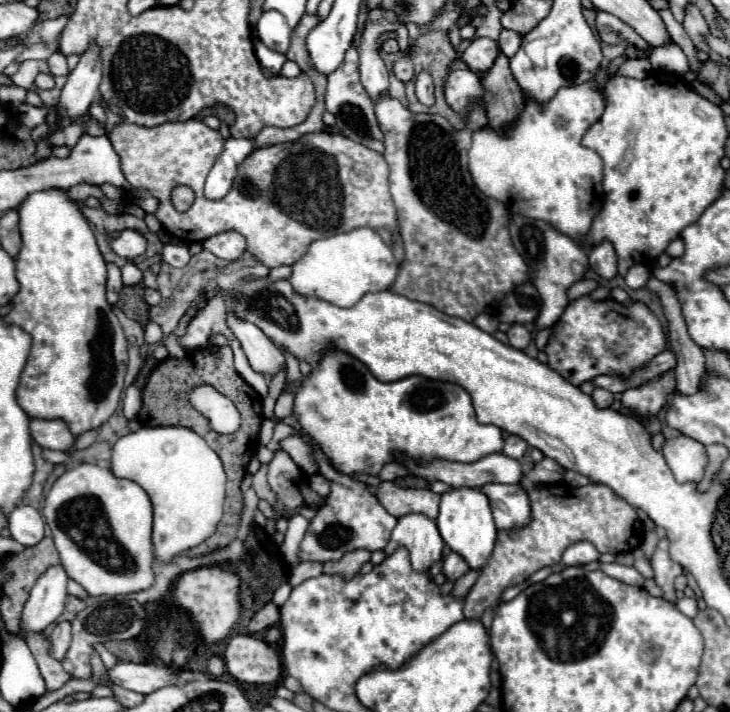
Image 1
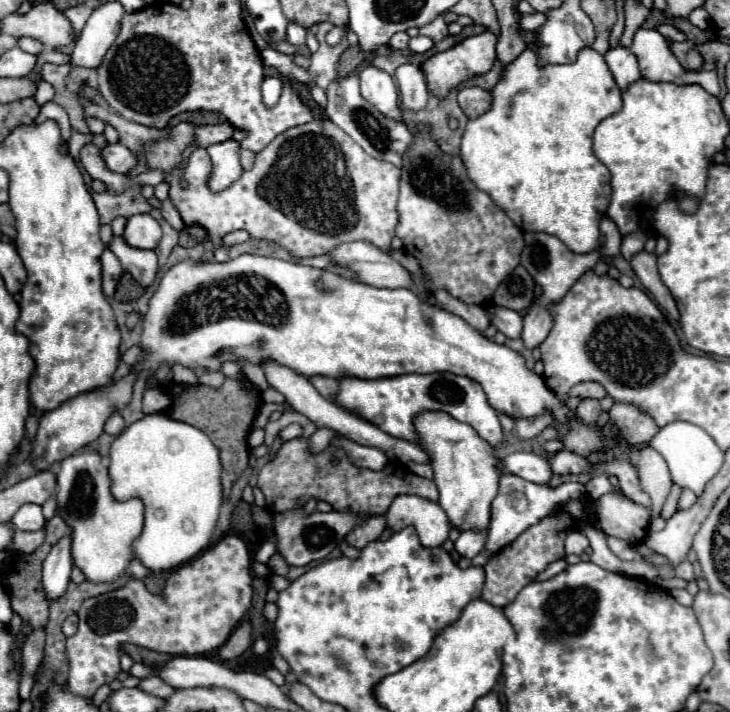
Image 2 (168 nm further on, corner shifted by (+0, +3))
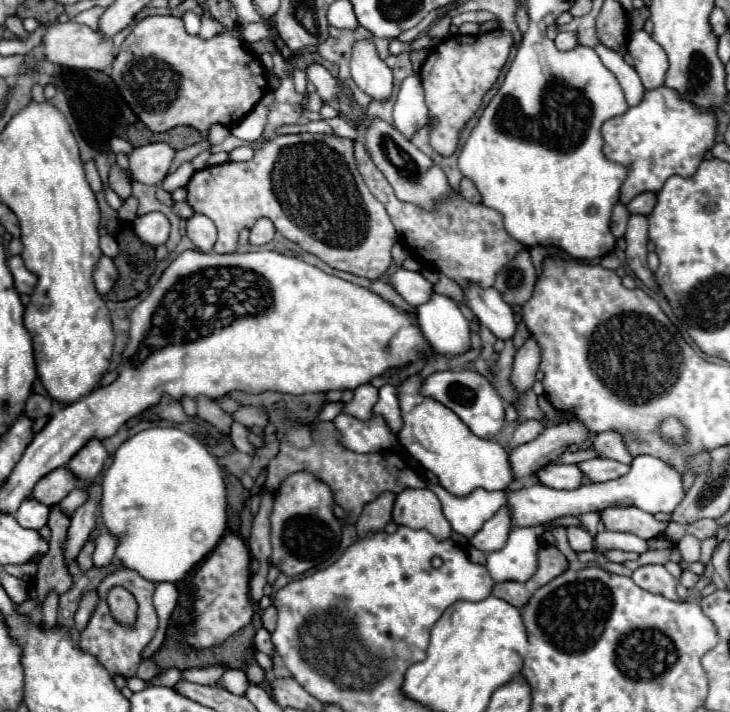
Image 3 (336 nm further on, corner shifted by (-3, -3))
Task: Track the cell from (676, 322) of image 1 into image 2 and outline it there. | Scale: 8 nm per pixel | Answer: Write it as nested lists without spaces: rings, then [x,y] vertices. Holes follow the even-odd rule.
[[[641,250],[637,252],[631,260],[631,268],[637,274],[637,278],[641,280],[641,284],[651,292],[651,296],[655,298],[657,304],[661,304],[661,308],[665,308],[669,312],[669,316],[673,316],[675,320],[679,320],[679,310],[677,304],[673,300],[673,296],[669,294],[667,286],[661,282],[659,274],[657,274],[657,256]]]

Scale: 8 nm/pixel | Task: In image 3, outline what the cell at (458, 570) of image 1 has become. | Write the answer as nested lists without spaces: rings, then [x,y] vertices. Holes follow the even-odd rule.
[[[500,508],[490,520],[484,522],[484,526],[470,538],[470,544],[480,552],[496,552],[504,546],[506,538],[510,534],[510,514],[508,508]]]

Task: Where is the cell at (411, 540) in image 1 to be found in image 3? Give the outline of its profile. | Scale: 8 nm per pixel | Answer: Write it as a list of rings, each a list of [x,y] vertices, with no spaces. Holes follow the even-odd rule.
[[[428,488],[400,492],[394,502],[392,518],[398,526],[424,528],[436,540],[448,540],[452,536],[452,528],[440,508],[440,500]]]

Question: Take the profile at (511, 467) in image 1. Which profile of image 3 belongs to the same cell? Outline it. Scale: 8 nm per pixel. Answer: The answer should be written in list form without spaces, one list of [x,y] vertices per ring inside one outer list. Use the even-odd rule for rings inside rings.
[[[546,464],[544,468],[540,468],[540,472],[534,474],[540,484],[548,486],[548,488],[578,488],[580,484],[584,484],[584,476],[578,470],[576,464]]]

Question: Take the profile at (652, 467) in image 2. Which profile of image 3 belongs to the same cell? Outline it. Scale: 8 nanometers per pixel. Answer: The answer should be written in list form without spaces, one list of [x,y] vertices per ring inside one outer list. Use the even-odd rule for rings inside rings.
[[[636,456],[630,464],[630,472],[610,482],[602,484],[582,484],[572,490],[554,490],[542,484],[534,484],[508,496],[506,506],[512,512],[512,528],[542,526],[560,516],[582,516],[586,512],[602,512],[608,506],[636,506],[644,512],[670,514],[684,498],[682,474],[670,464],[654,456]]]

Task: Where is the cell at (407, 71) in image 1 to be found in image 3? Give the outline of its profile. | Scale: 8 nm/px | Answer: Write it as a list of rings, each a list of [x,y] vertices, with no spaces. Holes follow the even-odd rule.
[[[412,74],[400,84],[400,92],[394,104],[394,126],[406,138],[412,138],[412,134],[426,124],[428,108],[424,104],[424,88],[420,84],[420,76]]]

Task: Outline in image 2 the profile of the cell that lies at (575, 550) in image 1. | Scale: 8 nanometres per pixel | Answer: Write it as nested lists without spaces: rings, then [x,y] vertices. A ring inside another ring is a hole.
[[[571,530],[571,532],[567,534],[567,538],[565,538],[565,552],[567,552],[567,554],[577,554],[577,556],[581,556],[587,548],[589,548],[589,540],[587,540],[585,534],[581,534],[581,532],[577,532],[577,530]]]

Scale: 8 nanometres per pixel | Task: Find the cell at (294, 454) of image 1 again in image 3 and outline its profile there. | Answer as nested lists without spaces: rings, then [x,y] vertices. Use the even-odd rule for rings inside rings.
[[[338,414],[334,418],[334,426],[342,434],[340,444],[344,444],[352,452],[368,454],[390,450],[396,444],[396,436],[388,430],[380,416],[372,416],[370,420],[356,420],[348,414]]]

